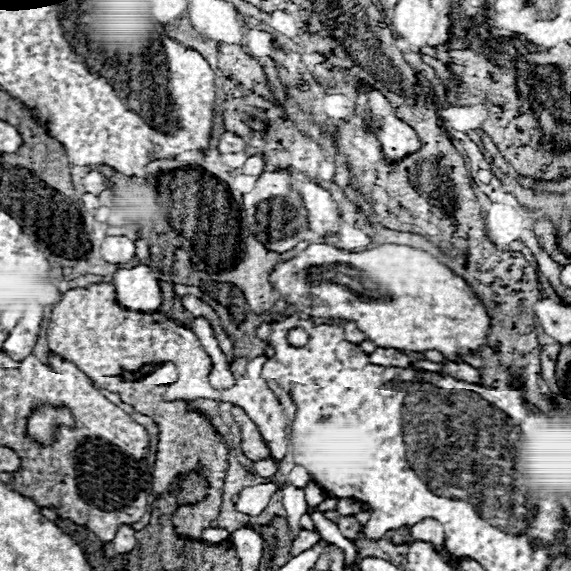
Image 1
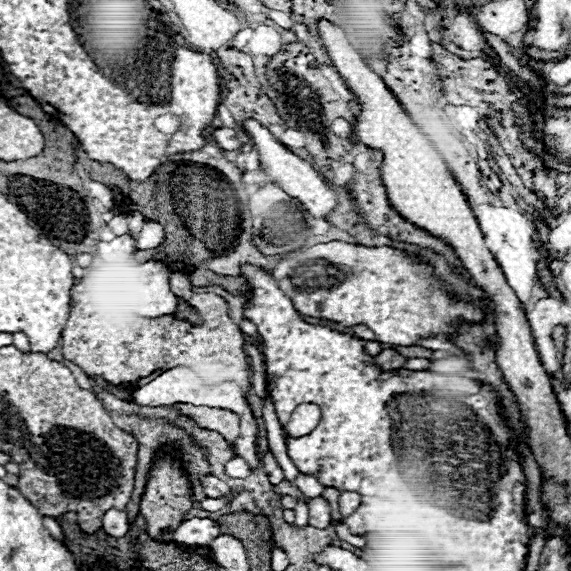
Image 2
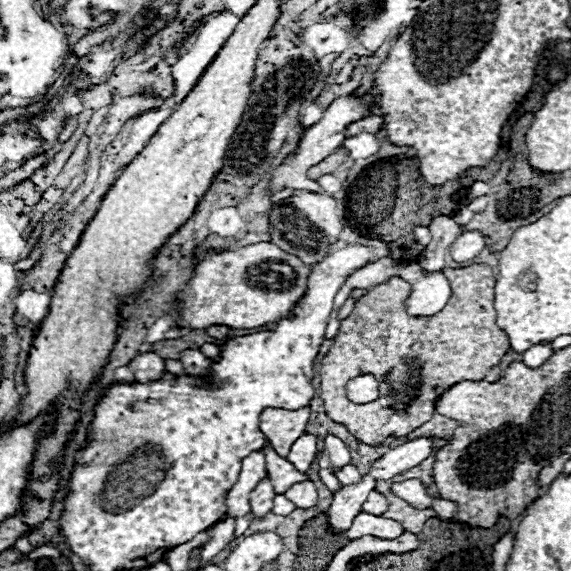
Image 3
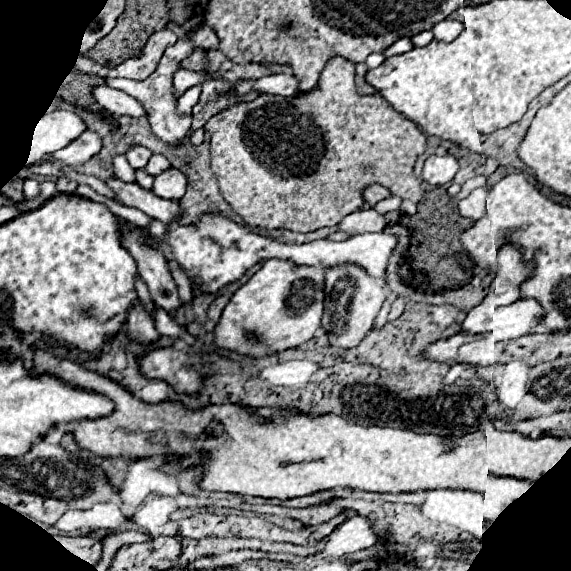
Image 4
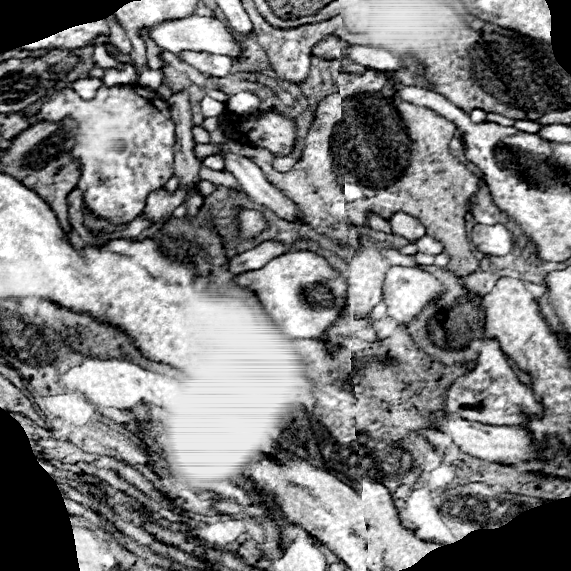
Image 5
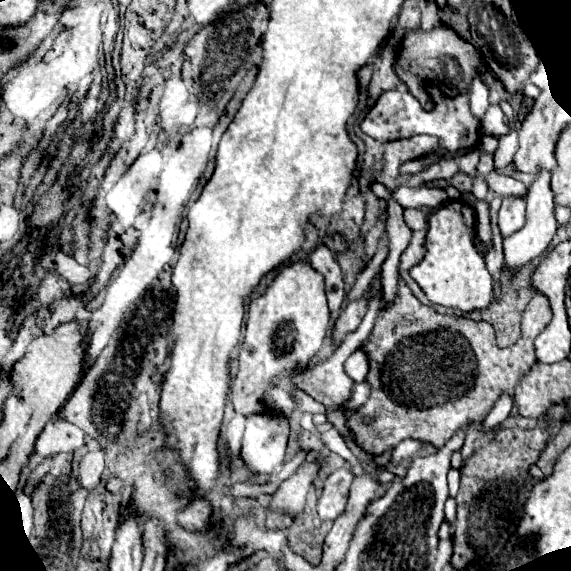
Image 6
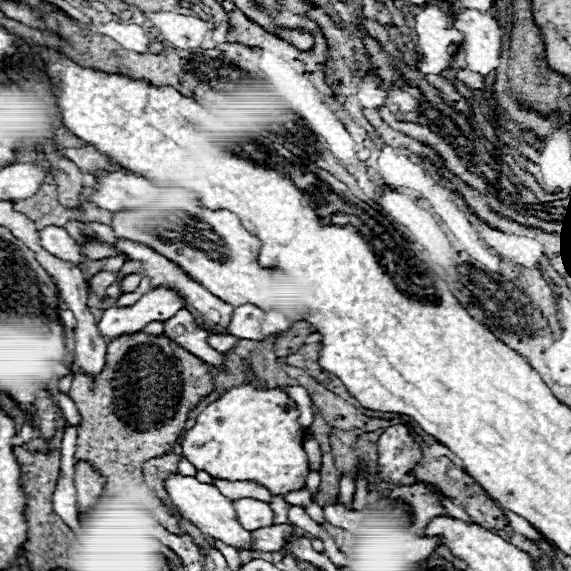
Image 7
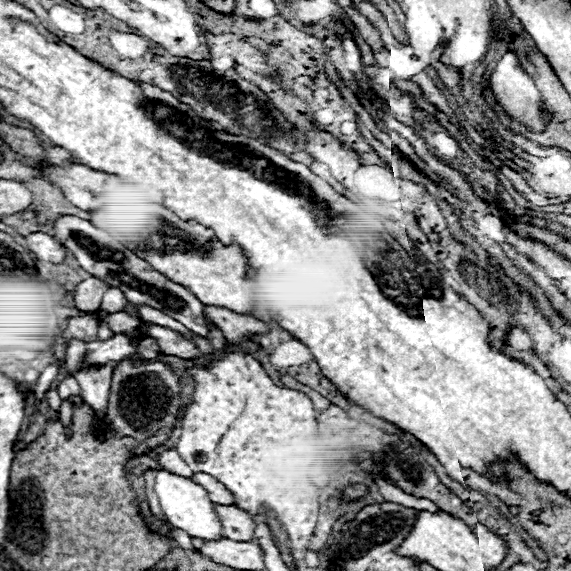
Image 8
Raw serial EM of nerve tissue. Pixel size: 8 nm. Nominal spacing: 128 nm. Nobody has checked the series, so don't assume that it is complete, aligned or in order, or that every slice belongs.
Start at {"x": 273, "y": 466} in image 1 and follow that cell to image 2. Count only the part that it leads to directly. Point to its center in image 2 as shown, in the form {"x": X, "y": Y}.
{"x": 237, "y": 468}

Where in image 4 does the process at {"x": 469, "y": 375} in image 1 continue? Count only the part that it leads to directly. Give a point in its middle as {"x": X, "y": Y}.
{"x": 140, "y": 329}

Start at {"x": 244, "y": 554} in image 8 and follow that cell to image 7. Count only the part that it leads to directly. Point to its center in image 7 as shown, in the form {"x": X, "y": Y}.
{"x": 267, "y": 540}

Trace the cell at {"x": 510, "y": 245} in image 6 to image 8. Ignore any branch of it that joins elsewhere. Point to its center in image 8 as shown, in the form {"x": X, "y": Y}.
{"x": 186, "y": 504}

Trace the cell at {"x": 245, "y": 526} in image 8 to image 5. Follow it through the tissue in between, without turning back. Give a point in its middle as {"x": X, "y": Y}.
{"x": 215, "y": 65}

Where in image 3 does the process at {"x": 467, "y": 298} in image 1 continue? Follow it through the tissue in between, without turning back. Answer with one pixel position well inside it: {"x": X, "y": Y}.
{"x": 255, "y": 285}

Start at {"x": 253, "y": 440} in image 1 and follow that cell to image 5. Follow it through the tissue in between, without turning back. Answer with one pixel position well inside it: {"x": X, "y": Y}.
{"x": 357, "y": 129}

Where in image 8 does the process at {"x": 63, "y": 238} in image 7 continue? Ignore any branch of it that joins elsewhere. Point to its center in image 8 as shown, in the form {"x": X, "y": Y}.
{"x": 46, "y": 248}

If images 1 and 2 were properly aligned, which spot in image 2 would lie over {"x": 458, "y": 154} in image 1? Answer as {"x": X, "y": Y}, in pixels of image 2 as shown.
{"x": 474, "y": 155}

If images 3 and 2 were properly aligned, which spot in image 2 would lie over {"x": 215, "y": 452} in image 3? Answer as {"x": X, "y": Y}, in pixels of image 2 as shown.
{"x": 355, "y": 452}

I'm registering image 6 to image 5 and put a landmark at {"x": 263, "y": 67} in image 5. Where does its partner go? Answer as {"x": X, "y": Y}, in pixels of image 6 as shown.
{"x": 512, "y": 253}

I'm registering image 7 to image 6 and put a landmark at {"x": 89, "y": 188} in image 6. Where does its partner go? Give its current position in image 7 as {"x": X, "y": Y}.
{"x": 450, "y": 140}

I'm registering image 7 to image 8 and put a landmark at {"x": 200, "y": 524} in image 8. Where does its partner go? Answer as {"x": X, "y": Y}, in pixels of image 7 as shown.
{"x": 199, "y": 513}

